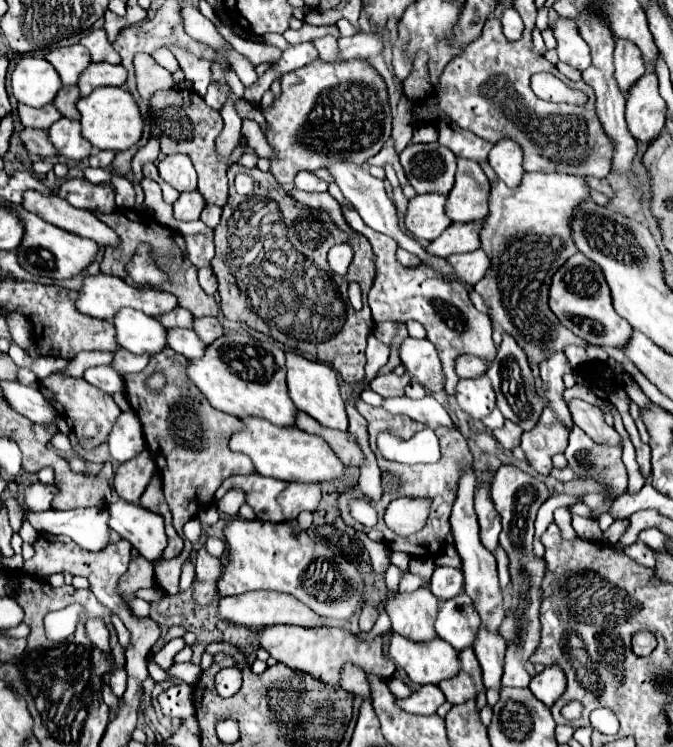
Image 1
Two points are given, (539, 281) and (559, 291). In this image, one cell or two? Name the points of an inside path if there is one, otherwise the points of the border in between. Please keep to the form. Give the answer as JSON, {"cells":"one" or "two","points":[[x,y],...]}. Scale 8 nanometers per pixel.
{"cells":"two","points":[[579,251],[554,274],[549,291],[549,305],[555,317],[558,317],[558,320],[567,329],[570,329],[576,336],[588,342]]}

